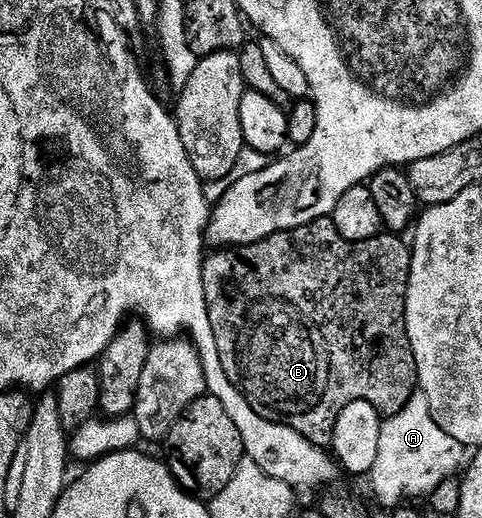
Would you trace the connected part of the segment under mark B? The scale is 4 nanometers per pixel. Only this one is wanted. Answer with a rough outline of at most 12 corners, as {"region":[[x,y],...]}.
{"region":[[333,216],[202,262],[224,375],[331,444],[419,388],[411,246]]}

